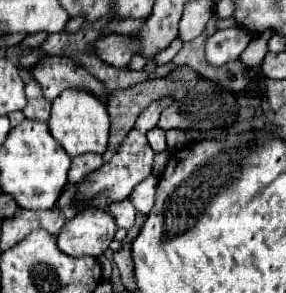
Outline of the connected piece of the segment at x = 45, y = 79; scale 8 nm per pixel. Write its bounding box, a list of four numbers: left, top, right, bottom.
[31,56,105,100]

